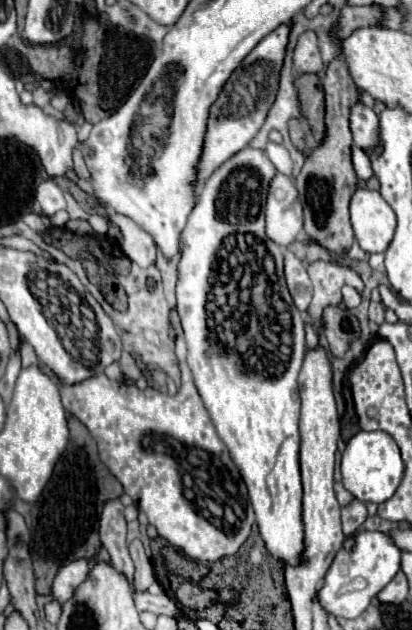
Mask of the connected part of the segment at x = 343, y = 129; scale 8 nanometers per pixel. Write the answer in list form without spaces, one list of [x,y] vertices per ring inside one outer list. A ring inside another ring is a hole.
[[[339,56],[327,66],[323,92],[325,92],[325,128],[327,128],[325,138],[317,148],[307,150],[305,164],[299,176],[295,178],[295,186],[303,202],[305,236],[333,254],[347,254],[355,240],[349,222],[349,200],[357,186],[357,174],[351,164],[353,142],[347,126],[347,114],[351,110],[351,102],[357,102],[359,98],[357,98],[357,86],[347,72],[347,62],[343,56]]]

